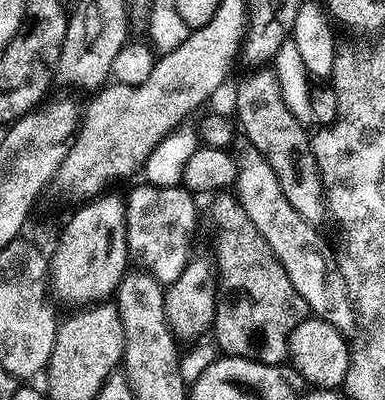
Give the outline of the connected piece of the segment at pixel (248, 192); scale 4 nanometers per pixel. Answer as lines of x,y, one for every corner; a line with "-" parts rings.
240,139
237,144
239,152
235,156
236,174
233,185
234,195
239,197
241,206
245,206
245,214
253,221
253,226
261,230
261,238
269,242
269,250
281,262
285,274
289,274
289,282
293,282
293,290
305,298
308,313
312,317
329,322
338,332
347,334
356,327
355,308
351,305
351,297
347,294
345,278
337,270
333,252
327,249
323,236
316,225
311,224
285,198
281,190
281,182
277,182
277,174
273,174
273,166
265,162
265,158
247,141

